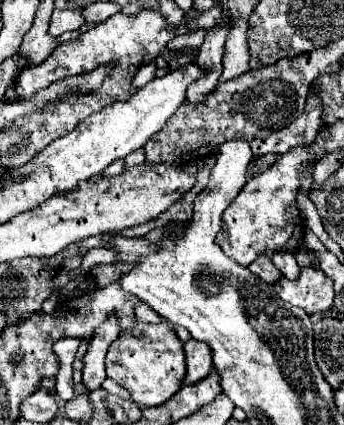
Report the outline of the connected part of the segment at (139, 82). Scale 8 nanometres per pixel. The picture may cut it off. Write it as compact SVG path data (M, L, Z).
M146 62L146 64L142 64L142 66L138 68L132 84L134 84L136 88L142 88L146 82L150 82L150 80L154 78L154 74L156 74L156 64L154 64L154 62Z

